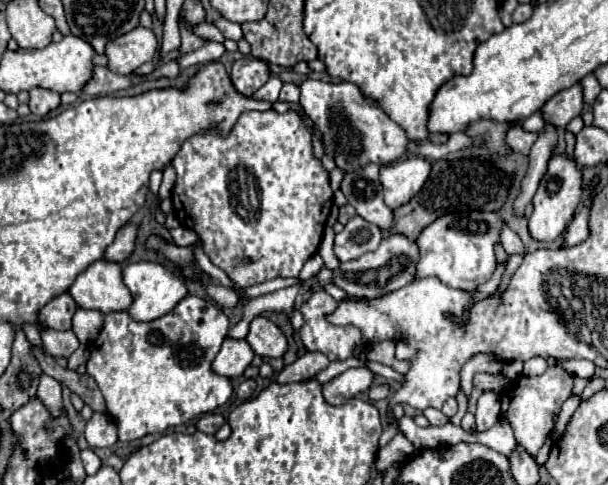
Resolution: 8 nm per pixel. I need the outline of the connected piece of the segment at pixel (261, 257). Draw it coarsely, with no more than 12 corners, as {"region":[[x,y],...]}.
{"region":[[295,111],[173,159],[173,209],[237,289],[297,277],[333,207]]}

